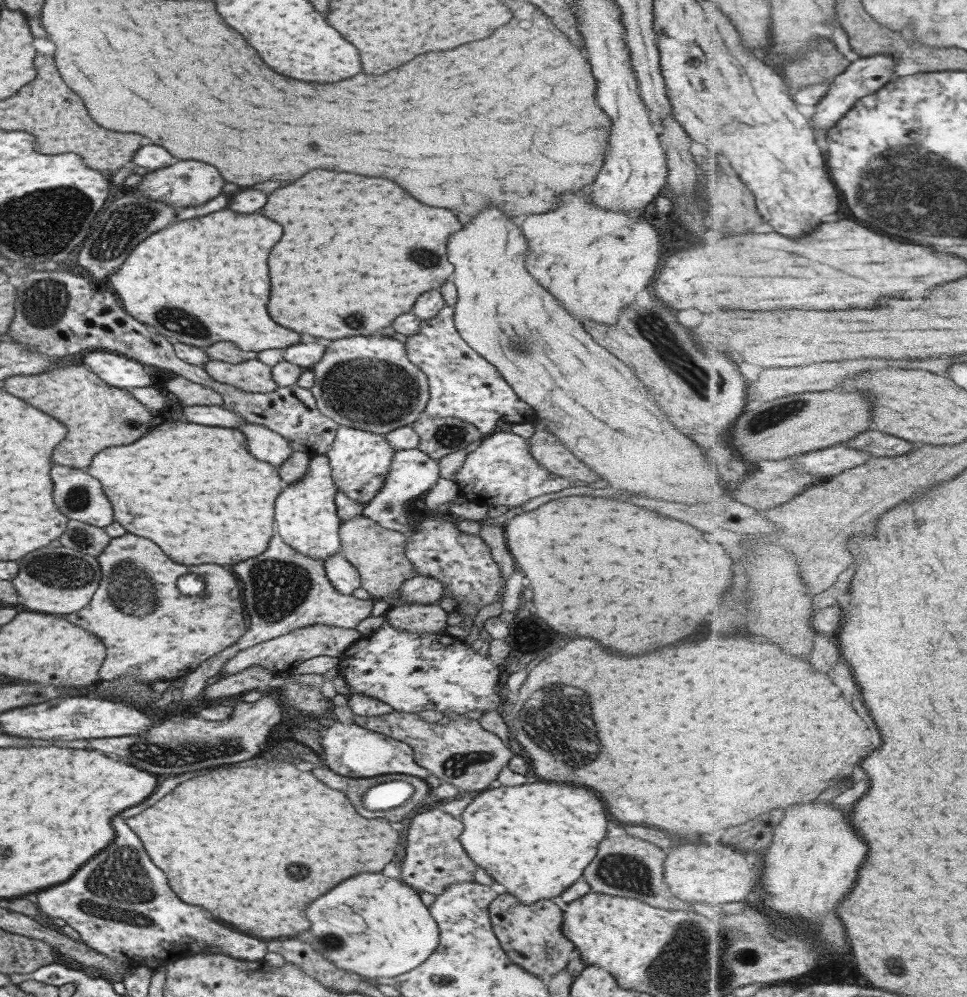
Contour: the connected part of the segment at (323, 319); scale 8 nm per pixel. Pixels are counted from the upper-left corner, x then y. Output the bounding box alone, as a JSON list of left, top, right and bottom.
[261,170,461,340]

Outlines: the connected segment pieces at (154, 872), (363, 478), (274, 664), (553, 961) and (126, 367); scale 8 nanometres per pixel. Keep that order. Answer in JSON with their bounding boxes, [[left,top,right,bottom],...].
[[36,816,266,967],[324,426,394,504],[219,624,362,676],[488,894,575,980],[82,351,151,389]]

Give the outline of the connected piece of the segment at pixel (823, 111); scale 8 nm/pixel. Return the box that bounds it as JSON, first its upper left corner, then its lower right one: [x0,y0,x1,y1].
[812,55,898,138]

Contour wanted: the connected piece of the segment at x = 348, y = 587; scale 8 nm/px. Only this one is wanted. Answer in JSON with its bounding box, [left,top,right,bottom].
[322,552,360,595]

